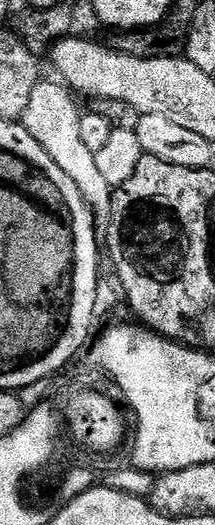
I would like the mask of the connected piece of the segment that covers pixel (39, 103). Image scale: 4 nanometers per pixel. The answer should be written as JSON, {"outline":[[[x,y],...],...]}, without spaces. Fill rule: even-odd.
{"outline":[[[40,82],[36,86],[21,123],[29,130],[29,134],[33,134],[33,138],[37,138],[45,154],[49,154],[49,158],[53,158],[53,162],[57,162],[57,166],[61,166],[61,170],[65,170],[65,174],[73,178],[77,190],[81,190],[85,202],[90,206],[95,220],[106,222],[111,217],[113,190],[97,170],[95,152],[86,148],[85,141],[81,138],[81,108],[75,105],[76,97],[62,83],[54,83]]]}

